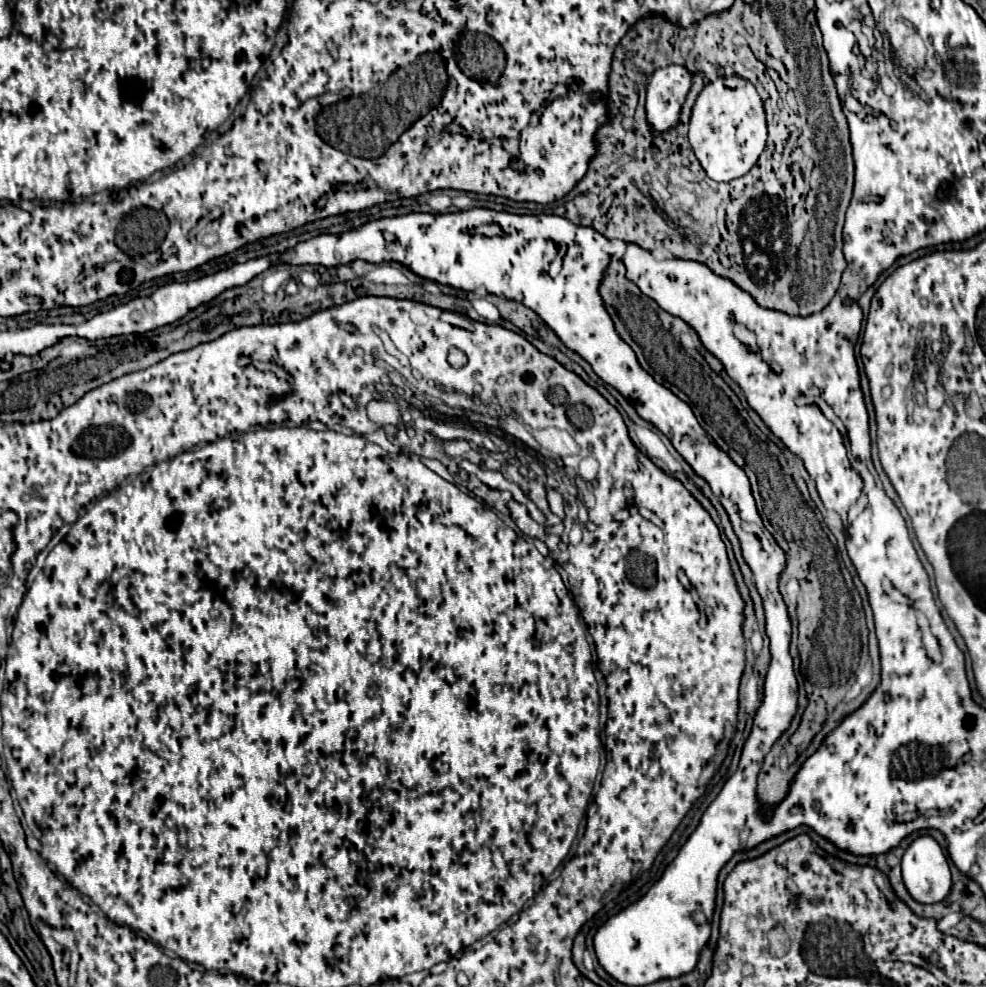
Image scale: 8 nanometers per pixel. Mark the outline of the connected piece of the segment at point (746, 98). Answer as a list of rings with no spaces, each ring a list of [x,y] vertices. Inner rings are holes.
[[[740,75],[708,83],[692,107],[688,139],[700,165],[714,181],[732,181],[746,175],[766,145],[766,115],[756,87]]]

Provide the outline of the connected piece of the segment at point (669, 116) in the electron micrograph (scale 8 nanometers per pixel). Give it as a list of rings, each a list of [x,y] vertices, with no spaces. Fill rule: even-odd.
[[[670,65],[654,71],[648,81],[646,113],[654,131],[668,131],[680,117],[680,107],[690,91],[690,75],[680,65]]]

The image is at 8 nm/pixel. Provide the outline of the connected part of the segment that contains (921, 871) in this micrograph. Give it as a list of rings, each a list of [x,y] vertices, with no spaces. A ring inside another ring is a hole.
[[[918,837],[902,859],[902,877],[918,903],[938,903],[952,887],[950,867],[942,847],[932,837]]]

